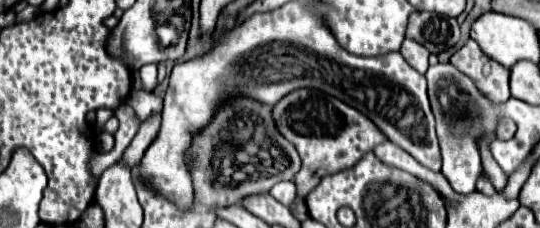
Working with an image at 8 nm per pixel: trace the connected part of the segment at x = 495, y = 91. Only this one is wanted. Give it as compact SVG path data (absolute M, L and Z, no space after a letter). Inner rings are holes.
M469 39L453 57L451 63L473 79L477 89L489 97L493 103L503 103L511 97L509 93L509 69L497 65L489 57L483 57L481 49L473 39Z

